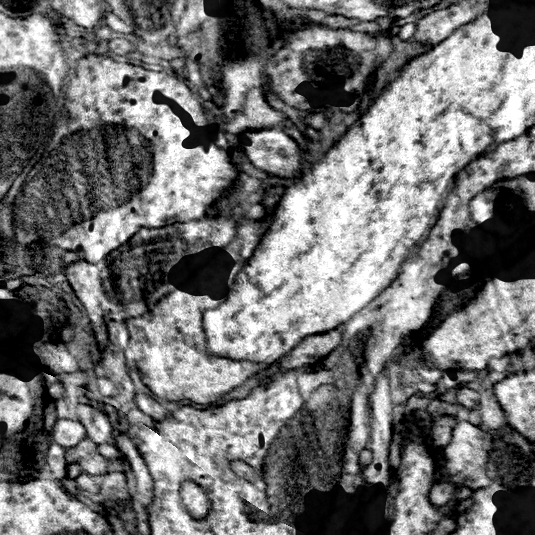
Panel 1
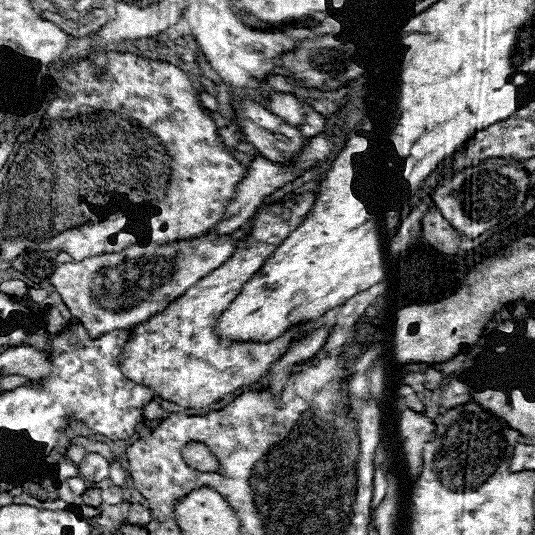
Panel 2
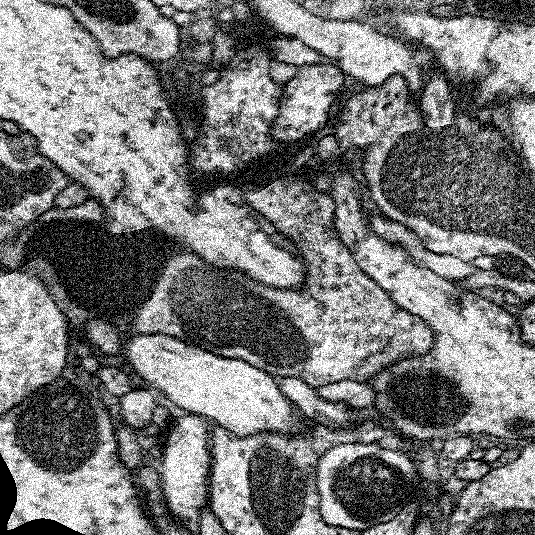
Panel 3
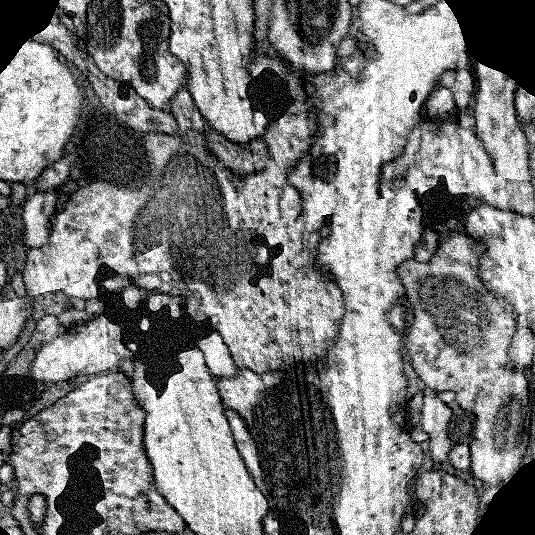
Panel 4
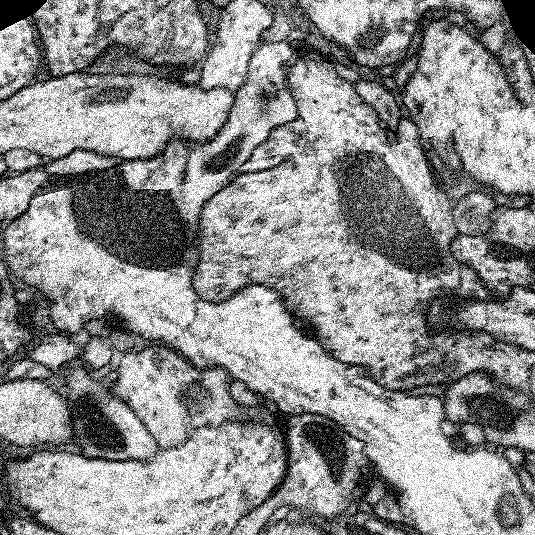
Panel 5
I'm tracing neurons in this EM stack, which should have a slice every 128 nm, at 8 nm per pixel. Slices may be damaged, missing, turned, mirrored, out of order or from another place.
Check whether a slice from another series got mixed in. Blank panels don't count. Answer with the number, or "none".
none

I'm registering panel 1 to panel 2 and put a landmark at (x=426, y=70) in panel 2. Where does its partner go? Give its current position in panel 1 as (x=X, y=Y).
(x=466, y=78)

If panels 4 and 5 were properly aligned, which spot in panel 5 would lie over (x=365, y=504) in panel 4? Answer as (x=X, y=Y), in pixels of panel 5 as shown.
(x=55, y=262)

